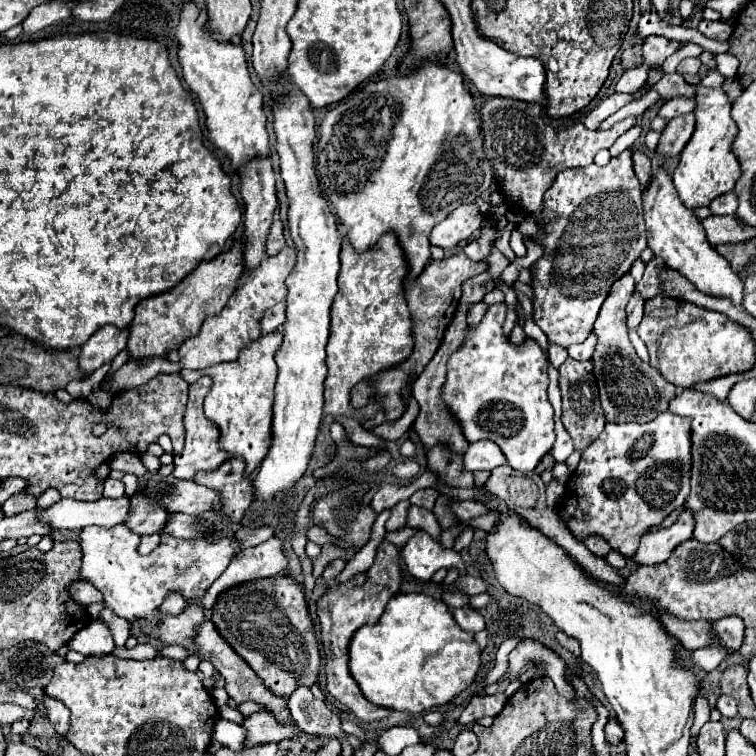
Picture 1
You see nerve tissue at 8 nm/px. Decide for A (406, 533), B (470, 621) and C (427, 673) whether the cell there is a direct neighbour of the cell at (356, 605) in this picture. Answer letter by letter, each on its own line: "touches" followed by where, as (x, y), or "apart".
A: touches (391, 542)
B: apart
C: touches (348, 657)

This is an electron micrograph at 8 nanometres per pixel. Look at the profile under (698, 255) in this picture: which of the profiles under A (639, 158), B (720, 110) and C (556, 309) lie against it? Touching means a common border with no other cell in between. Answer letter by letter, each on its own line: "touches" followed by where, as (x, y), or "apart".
A: touches (649, 180)
B: touches (679, 195)
C: touches (643, 218)

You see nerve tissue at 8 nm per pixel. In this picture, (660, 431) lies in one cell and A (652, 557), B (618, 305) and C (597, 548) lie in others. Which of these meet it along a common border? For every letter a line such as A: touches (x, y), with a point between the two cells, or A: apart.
A: touches (640, 540)
B: touches (638, 422)
C: touches (601, 538)

